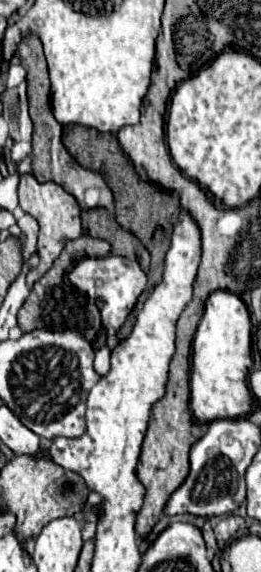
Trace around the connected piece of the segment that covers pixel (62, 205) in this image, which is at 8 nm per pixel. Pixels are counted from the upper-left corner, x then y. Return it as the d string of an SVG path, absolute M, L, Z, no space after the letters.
M33 174L21 176L21 182L19 182L19 206L23 208L23 212L31 214L39 222L37 254L39 254L41 262L27 276L27 284L31 288L53 266L53 262L61 254L65 242L67 240L75 240L75 238L79 238L83 234L83 228L81 228L81 208L77 204L77 200L71 194L67 194L59 184L55 184L55 182L39 184L33 178Z

